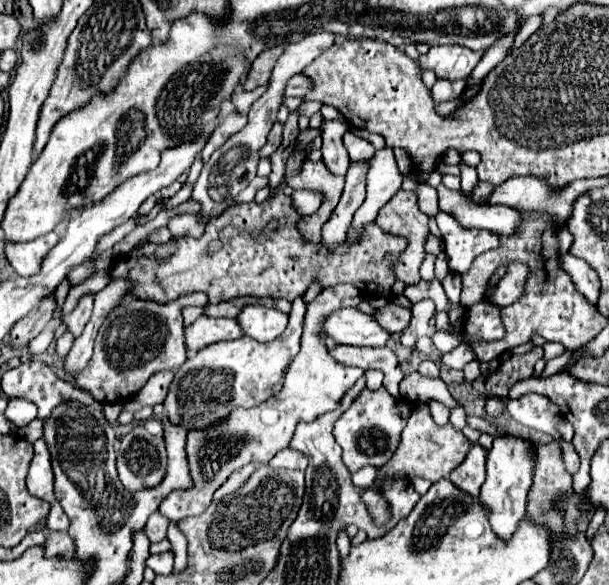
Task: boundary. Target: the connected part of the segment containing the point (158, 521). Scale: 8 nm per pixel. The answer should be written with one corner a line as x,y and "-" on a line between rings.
153,513
153,515
151,515
151,519
147,521
145,535
149,537
149,541
151,541
151,543
159,543
159,541
163,541
163,539
167,537
167,525
169,525
169,521
165,521
165,519
163,519
163,515

